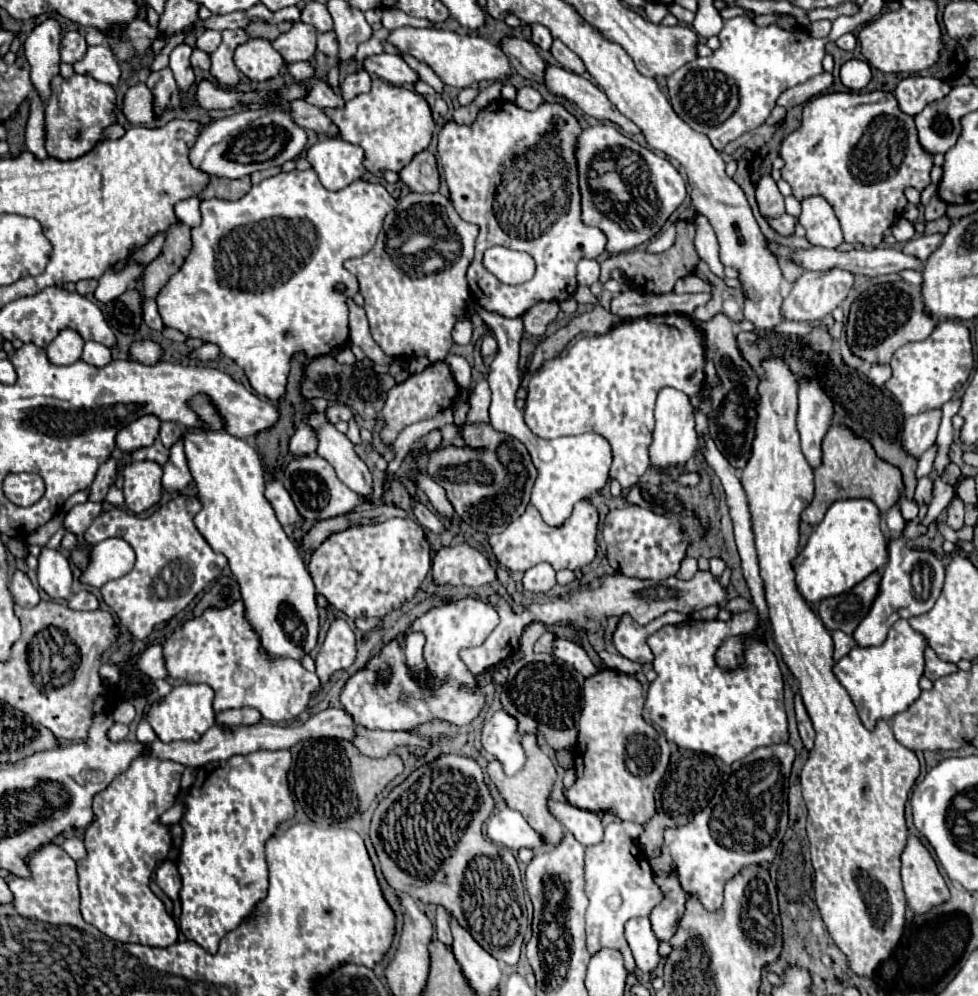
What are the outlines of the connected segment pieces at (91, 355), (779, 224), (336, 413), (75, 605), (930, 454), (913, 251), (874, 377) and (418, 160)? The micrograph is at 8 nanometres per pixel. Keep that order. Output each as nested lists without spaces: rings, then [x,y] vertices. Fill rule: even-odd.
[[[86,342],[84,344],[84,352],[82,352],[82,360],[90,362],[94,366],[106,366],[106,362],[110,362],[110,350],[104,344],[98,342]]]
[[[784,214],[782,218],[776,218],[774,222],[770,222],[770,226],[772,226],[778,234],[782,234],[782,236],[792,234],[792,232],[794,232],[794,224],[796,224],[796,220],[794,220],[792,216],[788,216],[788,214]]]
[[[336,404],[336,406],[330,406],[328,410],[326,410],[326,420],[328,422],[332,422],[332,424],[336,424],[336,422],[340,422],[340,420],[350,420],[354,414],[352,414],[352,410],[348,408],[348,406],[344,406],[344,404]]]
[[[86,590],[74,594],[66,604],[68,604],[68,608],[72,608],[72,610],[96,610],[96,608],[98,608],[96,596],[94,596],[92,592],[86,592]]]
[[[932,446],[926,454],[922,454],[922,456],[920,456],[918,466],[916,466],[916,478],[928,476],[928,474],[932,472],[932,462],[934,462],[934,456],[936,456],[936,446]]]
[[[924,234],[924,236],[920,236],[920,238],[912,238],[912,240],[908,240],[906,244],[904,244],[904,248],[902,248],[902,252],[904,254],[908,254],[908,256],[914,256],[914,258],[918,258],[920,262],[924,262],[938,246],[940,246],[940,242],[942,242],[942,234]]]
[[[872,366],[868,376],[870,376],[870,380],[872,380],[876,386],[884,386],[886,380],[892,376],[892,370],[890,370],[890,366]]]
[[[428,150],[416,154],[412,162],[400,170],[398,176],[412,192],[420,192],[420,194],[438,192],[440,186],[436,158]]]

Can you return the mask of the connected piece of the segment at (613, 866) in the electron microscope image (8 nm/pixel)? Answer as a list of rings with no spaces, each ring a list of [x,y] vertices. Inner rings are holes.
[[[634,822],[608,824],[602,842],[586,848],[586,862],[584,862],[584,880],[586,880],[584,892],[590,900],[586,910],[588,952],[596,954],[602,946],[614,946],[616,950],[622,950],[624,966],[628,972],[634,970],[634,958],[632,954],[628,954],[626,940],[622,938],[622,926],[630,918],[648,916],[650,910],[662,900],[662,892],[654,884],[648,860],[638,856],[642,854],[642,850],[638,848],[640,834],[642,826]]]

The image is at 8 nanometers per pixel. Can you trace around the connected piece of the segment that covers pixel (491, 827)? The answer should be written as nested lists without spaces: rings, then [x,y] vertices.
[[[504,808],[502,812],[490,816],[488,820],[488,838],[494,842],[504,844],[506,848],[520,850],[520,848],[540,848],[544,842],[534,834],[530,824],[518,810]]]

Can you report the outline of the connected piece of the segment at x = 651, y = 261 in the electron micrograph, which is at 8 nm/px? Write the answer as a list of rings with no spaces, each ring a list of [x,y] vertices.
[[[684,220],[684,222],[678,222],[676,226],[676,242],[662,254],[648,254],[644,250],[630,250],[630,252],[624,252],[624,254],[618,254],[618,256],[610,256],[602,262],[602,276],[600,280],[606,282],[610,272],[614,268],[620,268],[626,272],[628,276],[628,282],[634,290],[642,290],[646,294],[666,294],[666,292],[672,292],[674,284],[678,278],[684,278],[688,274],[694,272],[696,264],[698,264],[698,254],[694,250],[694,224]]]

